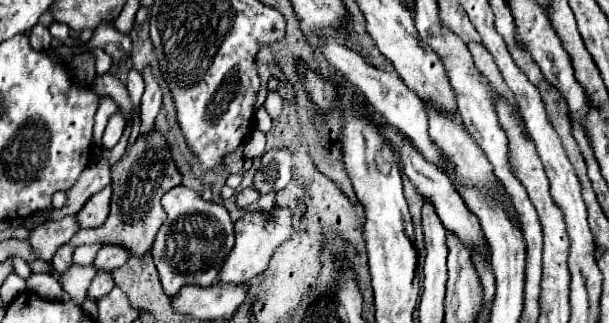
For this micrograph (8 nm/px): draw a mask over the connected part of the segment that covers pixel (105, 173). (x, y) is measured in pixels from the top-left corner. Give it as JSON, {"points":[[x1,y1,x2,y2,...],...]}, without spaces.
{"points":[[100,158,94,166,86,168,80,174,78,182,68,190,66,206,62,210,54,210,50,214,50,220,60,220,68,214,76,214,92,194,96,194,108,184,110,184,110,162,106,158]]}

